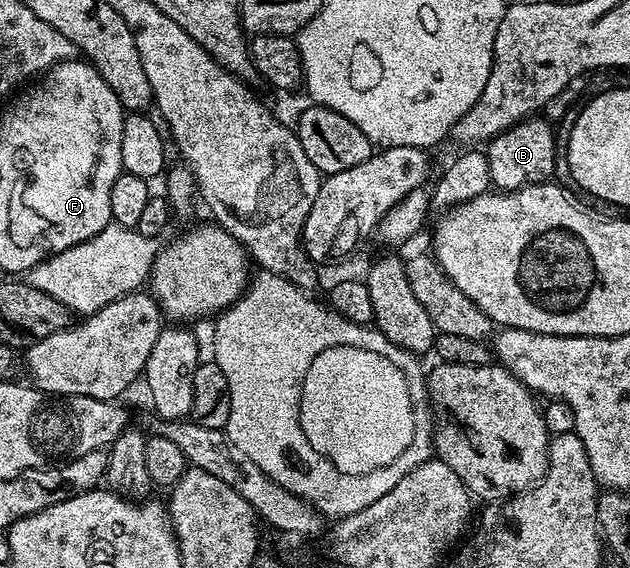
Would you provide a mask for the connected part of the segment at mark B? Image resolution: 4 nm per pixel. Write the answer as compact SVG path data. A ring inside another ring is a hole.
M529 117L515 123L510 129L506 129L501 135L496 135L487 144L486 154L490 165L490 177L492 187L500 191L517 191L519 187L529 187L535 183L547 183L556 174L556 135L553 124L543 117Z

